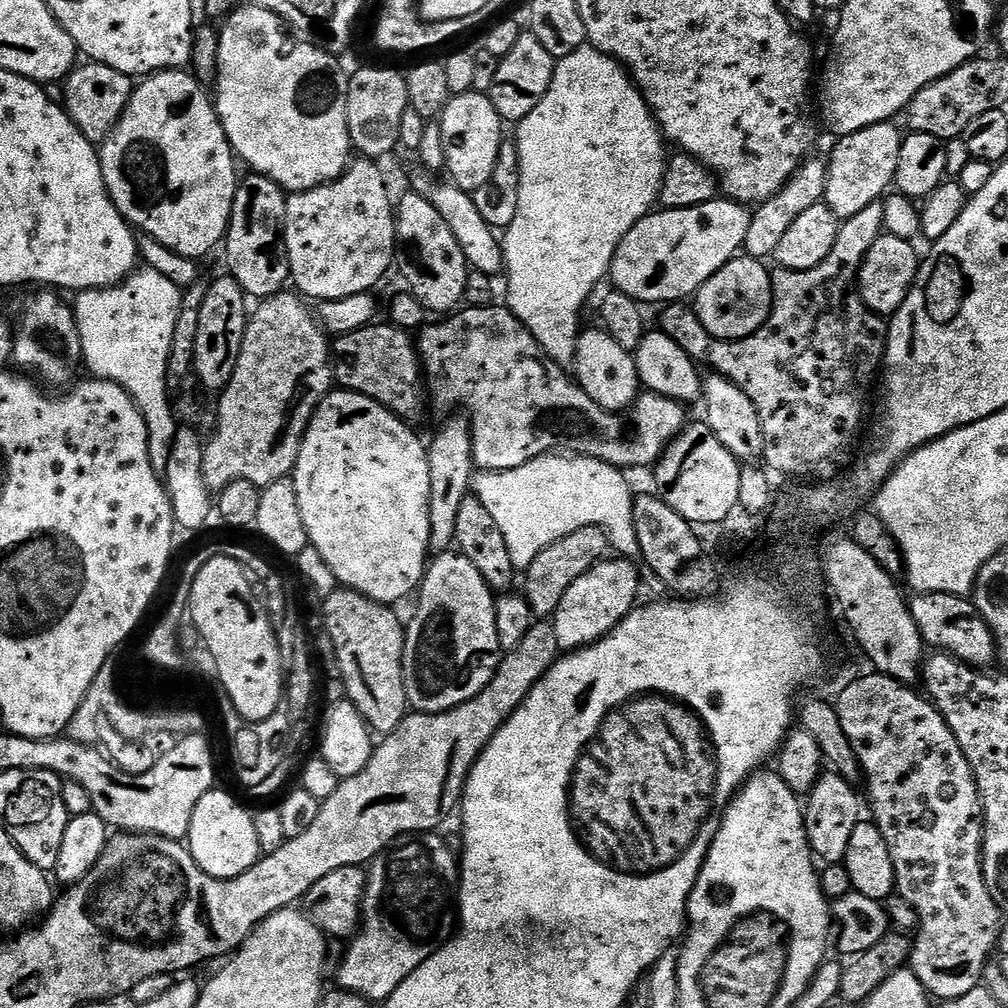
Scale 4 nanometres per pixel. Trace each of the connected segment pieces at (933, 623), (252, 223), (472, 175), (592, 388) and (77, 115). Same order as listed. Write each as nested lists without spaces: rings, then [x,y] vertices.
[[[925,592],[913,595],[910,607],[920,637],[929,649],[949,652],[954,658],[981,670],[987,669],[991,665],[988,663],[997,659],[996,640],[992,637],[990,626],[986,626],[982,614],[968,596]]]
[[[248,174],[245,180],[243,177],[236,185],[236,196],[232,199],[232,217],[223,248],[228,255],[227,271],[249,297],[274,296],[289,283],[288,251],[284,245],[287,205],[288,196],[284,189],[265,176]]]
[[[475,90],[453,95],[438,119],[445,148],[445,169],[452,183],[471,193],[486,186],[490,174],[494,174],[494,166],[498,166],[500,148],[506,143],[506,124],[500,119],[498,110],[494,110],[492,100]]]
[[[597,326],[581,331],[576,338],[576,359],[574,361],[574,379],[598,406],[607,412],[623,412],[632,407],[637,396],[641,395],[642,385],[636,369],[636,357],[628,352],[603,327]]]
[[[84,62],[68,73],[62,87],[64,89],[62,107],[68,117],[74,121],[86,139],[103,142],[108,139],[112,127],[120,121],[120,115],[124,113],[124,108],[134,91],[134,80],[133,77],[105,64]]]

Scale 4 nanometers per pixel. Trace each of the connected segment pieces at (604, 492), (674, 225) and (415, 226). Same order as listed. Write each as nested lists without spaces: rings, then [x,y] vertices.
[[[545,454],[505,472],[477,471],[471,491],[498,522],[514,568],[527,570],[546,546],[586,526],[603,528],[617,557],[639,557],[632,509],[634,491],[624,476],[627,475],[613,464],[589,456]]]
[[[717,198],[702,206],[649,212],[622,238],[614,254],[610,280],[616,283],[615,291],[644,306],[667,306],[695,297],[715,272],[736,259],[751,221],[749,205],[727,198]]]
[[[405,192],[396,204],[396,221],[397,239],[401,247],[406,248],[408,265],[405,266],[404,272],[409,284],[407,287],[429,313],[451,313],[463,303],[470,271],[468,260],[437,208],[416,192]]]

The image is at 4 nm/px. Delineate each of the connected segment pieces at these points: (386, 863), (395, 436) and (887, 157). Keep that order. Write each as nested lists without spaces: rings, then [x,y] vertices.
[[[426,832],[423,834],[413,834],[407,838],[401,839],[399,842],[391,845],[387,850],[380,853],[375,860],[371,861],[370,867],[366,872],[366,883],[364,886],[364,902],[362,905],[362,927],[359,929],[358,935],[351,941],[352,945],[348,948],[348,953],[344,956],[344,961],[340,964],[340,969],[336,972],[336,980],[341,989],[345,992],[356,992],[359,996],[364,996],[370,1002],[383,1002],[388,999],[390,994],[394,994],[394,990],[398,990],[398,986],[402,986],[402,982],[406,982],[406,978],[410,974],[414,974],[414,970],[418,970],[418,966],[422,966],[430,959],[437,950],[437,946],[443,945],[446,940],[444,936],[444,928],[448,928],[457,923],[458,920],[458,889],[460,887],[460,865],[458,856],[452,853],[452,848],[448,844],[444,844],[444,840],[440,834],[436,832]]]
[[[333,390],[318,407],[304,432],[304,440],[300,444],[300,453],[296,459],[294,479],[296,493],[298,494],[298,510],[302,510],[302,526],[306,526],[308,542],[313,544],[326,558],[326,566],[334,570],[334,578],[337,585],[351,588],[354,592],[360,592],[380,604],[395,605],[395,600],[404,600],[408,595],[419,589],[426,571],[426,565],[430,560],[430,462],[428,461],[428,448],[425,441],[422,442],[411,432],[409,425],[395,416],[388,408],[383,408],[370,397],[357,392],[347,390]]]
[[[892,122],[875,124],[835,141],[836,149],[832,152],[832,160],[827,161],[828,181],[823,203],[828,205],[837,220],[849,220],[854,214],[866,210],[870,202],[881,199],[893,187],[902,139],[902,132],[894,125]]]

